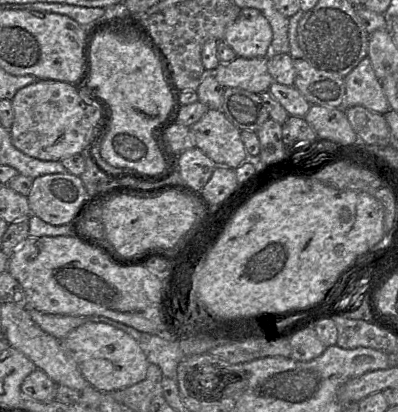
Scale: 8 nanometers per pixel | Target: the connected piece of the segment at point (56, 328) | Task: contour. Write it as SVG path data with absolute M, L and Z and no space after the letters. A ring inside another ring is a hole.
M28 309L32 320L46 333L54 336L58 340L63 340L71 331L71 328L87 323L106 323L112 324L112 319L104 316L69 316L48 314L37 311L35 309Z

